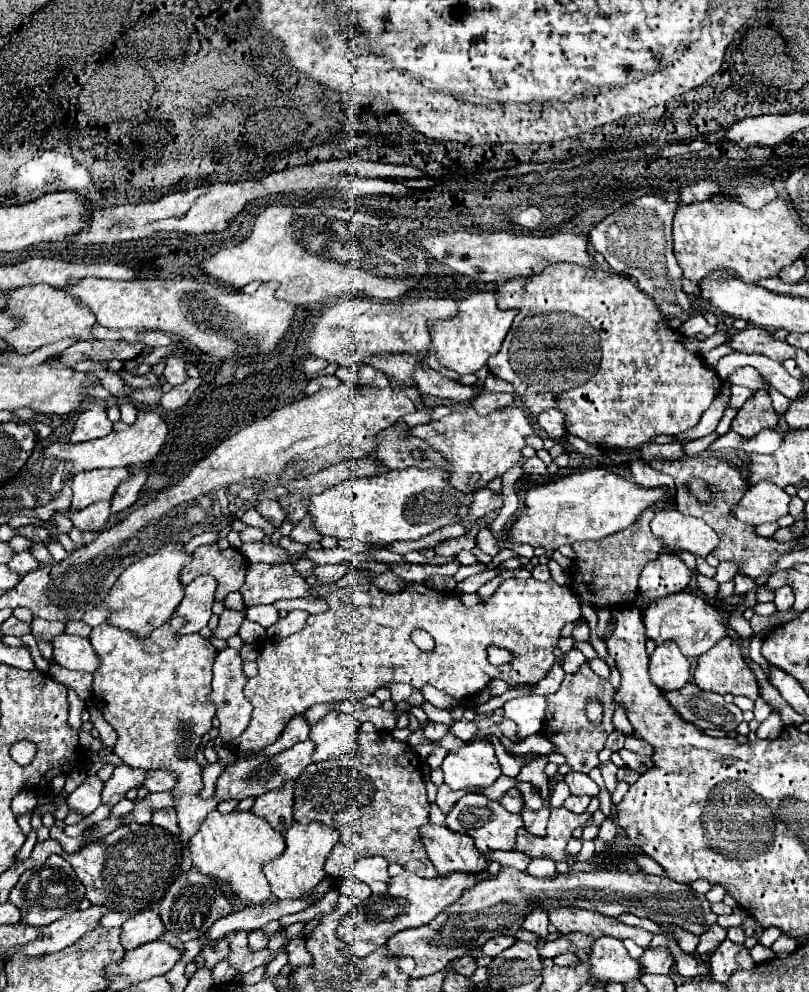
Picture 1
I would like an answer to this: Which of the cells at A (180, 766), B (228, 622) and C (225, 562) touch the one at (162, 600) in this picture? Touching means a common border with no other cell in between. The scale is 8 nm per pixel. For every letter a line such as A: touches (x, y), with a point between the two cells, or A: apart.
A: touches (136, 633)
B: apart
C: touches (182, 569)

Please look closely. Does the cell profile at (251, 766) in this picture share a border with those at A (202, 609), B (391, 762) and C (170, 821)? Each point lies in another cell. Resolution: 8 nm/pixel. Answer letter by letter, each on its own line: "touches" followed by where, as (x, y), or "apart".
A: apart
B: touches (303, 770)
C: apart

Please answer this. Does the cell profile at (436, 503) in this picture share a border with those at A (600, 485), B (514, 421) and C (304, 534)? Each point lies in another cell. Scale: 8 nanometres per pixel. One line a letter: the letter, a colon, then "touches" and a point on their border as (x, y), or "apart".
A: apart
B: touches (454, 486)
C: touches (313, 525)

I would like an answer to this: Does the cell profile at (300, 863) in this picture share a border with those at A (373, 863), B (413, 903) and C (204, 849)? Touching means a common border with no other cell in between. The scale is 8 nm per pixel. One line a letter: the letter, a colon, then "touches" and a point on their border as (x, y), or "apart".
A: apart
B: apart
C: touches (271, 860)

